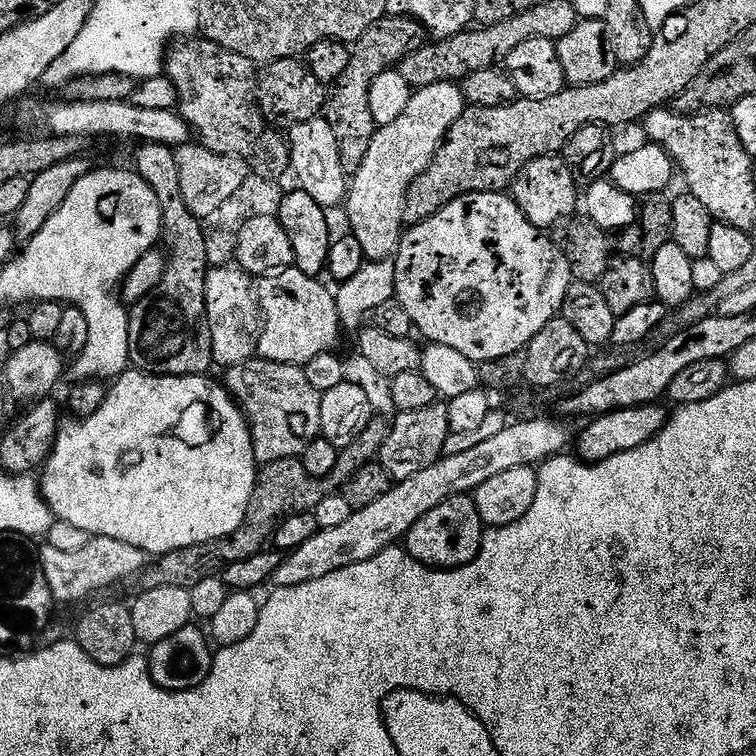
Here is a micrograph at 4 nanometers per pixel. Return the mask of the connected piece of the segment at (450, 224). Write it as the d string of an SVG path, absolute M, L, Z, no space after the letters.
M471 192L460 196L454 202L450 202L438 214L426 218L426 222L413 224L400 238L400 246L396 249L394 257L396 268L396 295L402 306L406 306L406 314L410 314L412 327L417 333L425 336L425 341L450 346L450 350L458 350L458 354L466 354L474 362L493 360L494 358L506 358L515 352L523 353L528 344L550 321L561 315L564 299L568 293L568 287L573 284L572 271L566 262L566 258L558 250L558 246L541 229L535 228L522 214L522 210L516 205L511 195L504 192Z

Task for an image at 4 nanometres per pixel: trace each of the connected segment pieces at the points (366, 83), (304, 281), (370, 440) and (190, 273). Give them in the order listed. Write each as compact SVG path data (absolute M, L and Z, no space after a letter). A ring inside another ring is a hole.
M384 16L362 38L351 45L350 66L342 73L335 84L331 85L326 101L326 119L330 122L330 130L334 130L334 138L338 138L338 154L342 154L342 166L345 173L351 174L362 166L362 158L366 158L366 150L370 150L370 142L374 138L378 125L374 122L374 114L370 114L370 86L378 74L395 69L400 61L418 50L426 42L424 27L408 16Z
M294 266L285 268L283 272L259 277L254 288L262 313L262 331L260 341L256 344L259 359L279 364L303 366L310 362L310 358L318 358L318 354L333 351L337 347L335 344L340 340L342 327L336 298L332 288L328 289L326 285L320 283L324 282L321 282L317 277L302 274L302 270L298 270Z
M373 418L358 434L350 446L340 449L338 466L326 474L326 478L319 480L310 474L302 466L299 458L295 460L279 460L263 465L259 469L254 486L254 494L250 498L250 506L246 510L246 518L242 526L233 536L225 540L218 540L210 544L202 544L198 548L183 548L167 552L165 556L157 556L145 567L138 577L141 589L156 587L182 587L191 589L211 576L219 577L225 567L234 562L242 562L242 558L254 558L254 554L265 551L270 541L275 537L278 526L286 522L294 514L303 512L315 512L318 502L322 498L337 495L343 489L344 483L350 479L362 466L373 463L379 457L382 446L388 437L390 424L386 419Z
M141 143L136 152L135 171L158 198L160 231L168 265L162 282L128 313L128 359L131 367L150 376L203 376L213 371L212 335L206 314L206 278L210 265L201 217L190 214L182 198L176 153L171 147ZM168 247L168 248L167 248Z

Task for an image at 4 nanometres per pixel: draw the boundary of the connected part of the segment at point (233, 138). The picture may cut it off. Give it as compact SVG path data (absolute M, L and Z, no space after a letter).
M203 38L177 39L166 52L166 74L180 95L178 113L194 133L195 139L212 152L242 157L255 175L275 181L284 171L289 171L290 153L285 137L275 127L266 126L264 115L258 111L257 77L244 76L244 67L246 61L242 54L234 54L213 40Z

